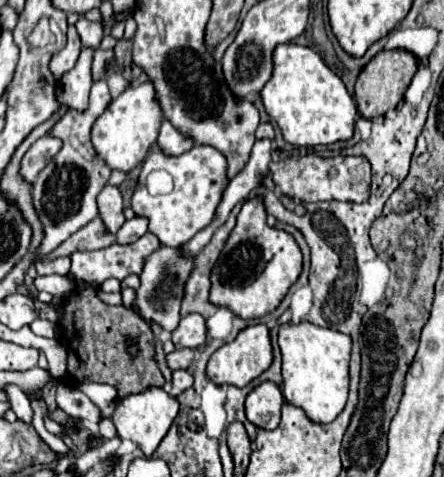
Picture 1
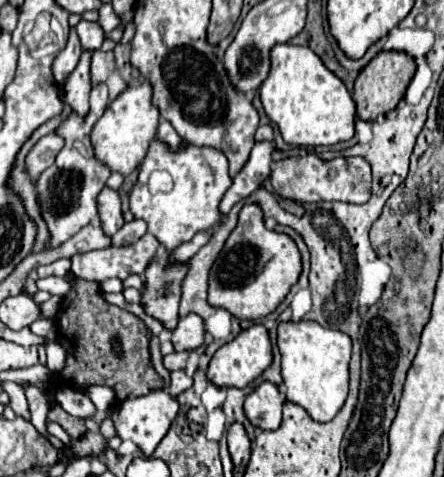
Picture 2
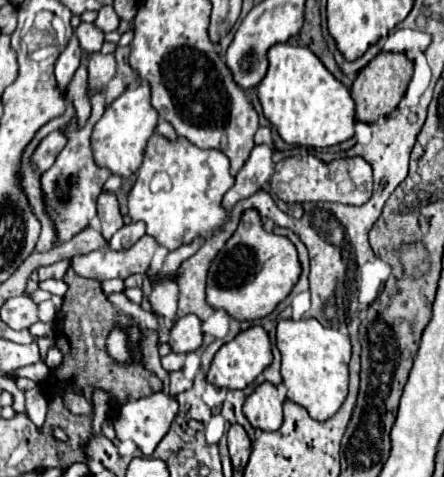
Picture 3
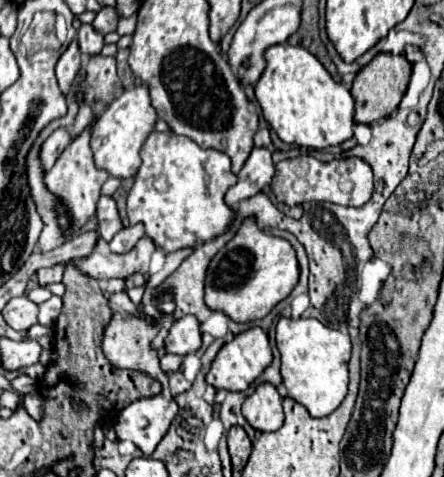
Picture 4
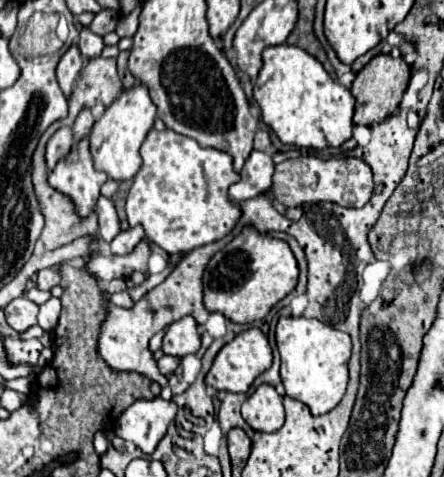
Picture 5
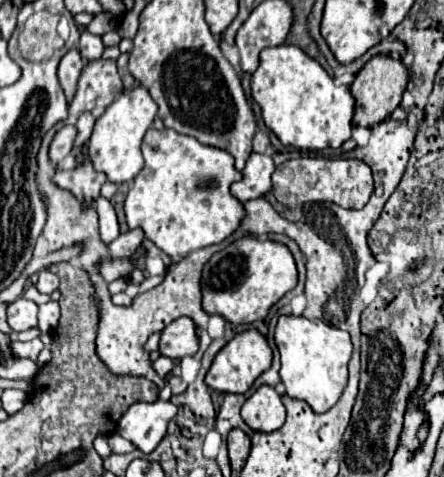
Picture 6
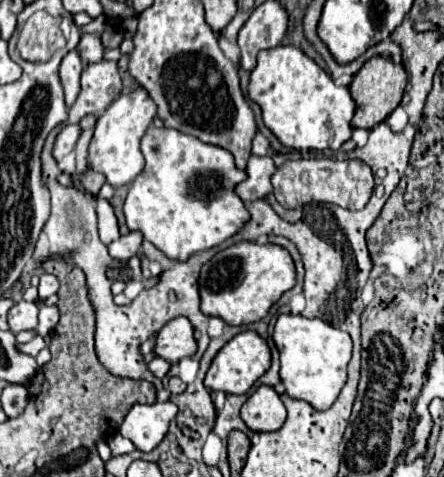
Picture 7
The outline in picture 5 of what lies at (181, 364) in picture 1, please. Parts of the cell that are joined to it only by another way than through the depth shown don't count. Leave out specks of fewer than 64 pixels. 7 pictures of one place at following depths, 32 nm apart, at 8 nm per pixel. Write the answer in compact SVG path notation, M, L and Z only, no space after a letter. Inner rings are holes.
M162 356L158 360L158 368L162 374L172 374L178 368L178 364L180 364L180 358L176 358L176 356Z

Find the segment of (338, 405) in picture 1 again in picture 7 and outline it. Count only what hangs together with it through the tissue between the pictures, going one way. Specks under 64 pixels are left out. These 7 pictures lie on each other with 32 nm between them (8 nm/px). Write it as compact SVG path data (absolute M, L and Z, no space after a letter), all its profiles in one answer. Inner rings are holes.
M294 314L278 316L274 326L274 342L280 350L280 378L286 394L296 400L306 400L316 410L328 410L340 396L346 384L346 366L352 356L352 340L348 332L326 324L320 318L304 318Z

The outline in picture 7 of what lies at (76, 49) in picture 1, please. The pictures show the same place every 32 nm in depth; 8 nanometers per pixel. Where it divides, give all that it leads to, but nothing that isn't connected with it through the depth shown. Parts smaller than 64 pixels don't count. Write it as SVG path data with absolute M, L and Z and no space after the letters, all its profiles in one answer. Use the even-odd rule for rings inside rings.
M72 50L62 58L62 64L60 64L60 80L64 86L68 106L76 100L76 96L80 92L80 72L82 72L80 54L76 50Z

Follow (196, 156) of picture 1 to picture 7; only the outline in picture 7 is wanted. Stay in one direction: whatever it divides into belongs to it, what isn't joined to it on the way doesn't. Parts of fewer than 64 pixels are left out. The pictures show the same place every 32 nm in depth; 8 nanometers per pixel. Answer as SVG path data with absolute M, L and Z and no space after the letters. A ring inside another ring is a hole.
M150 126L142 138L142 154L146 158L146 166L128 190L128 196L124 200L124 216L130 230L140 230L144 238L150 240L168 258L186 260L194 252L218 246L220 242L236 234L244 226L244 222L248 222L250 214L244 208L244 202L234 194L234 186L246 178L246 172L234 166L234 156L228 150L204 144L196 140L196 136L188 136L172 128ZM204 178L216 178L220 186L216 190L202 186Z

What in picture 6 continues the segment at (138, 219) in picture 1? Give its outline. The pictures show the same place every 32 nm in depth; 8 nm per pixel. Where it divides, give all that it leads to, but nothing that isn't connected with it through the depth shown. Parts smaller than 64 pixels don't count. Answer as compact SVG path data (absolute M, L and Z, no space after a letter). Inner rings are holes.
M134 228L134 230L120 234L114 242L108 244L108 248L110 248L112 256L124 258L124 256L132 256L136 252L136 248L142 244L142 240L144 240L144 232L140 228Z

